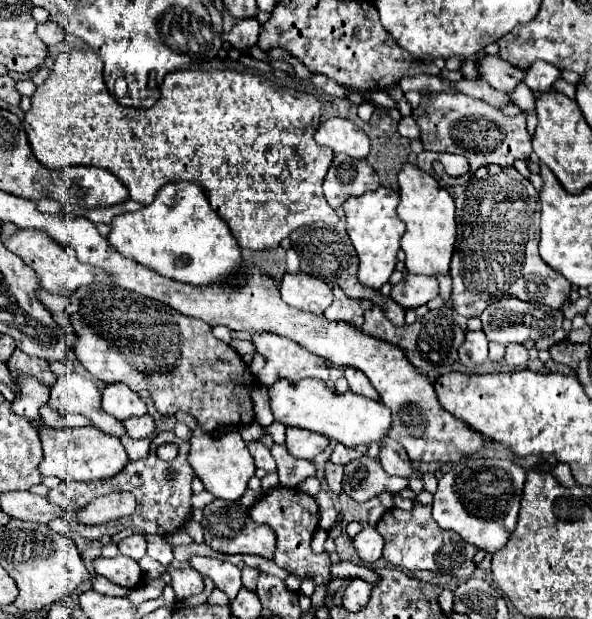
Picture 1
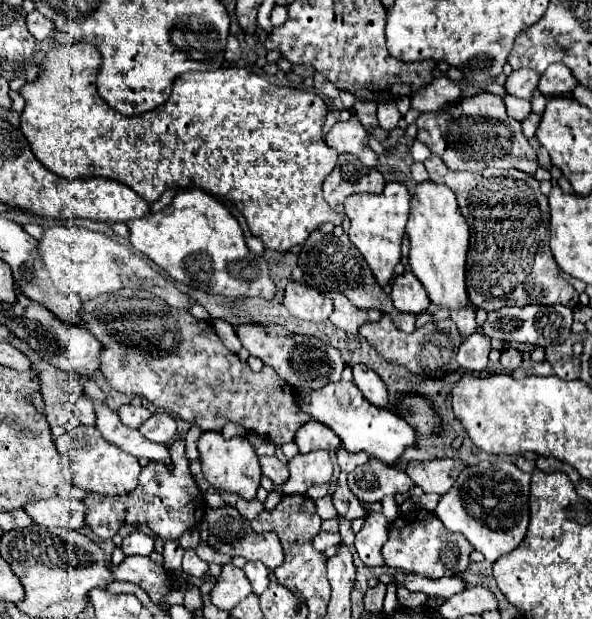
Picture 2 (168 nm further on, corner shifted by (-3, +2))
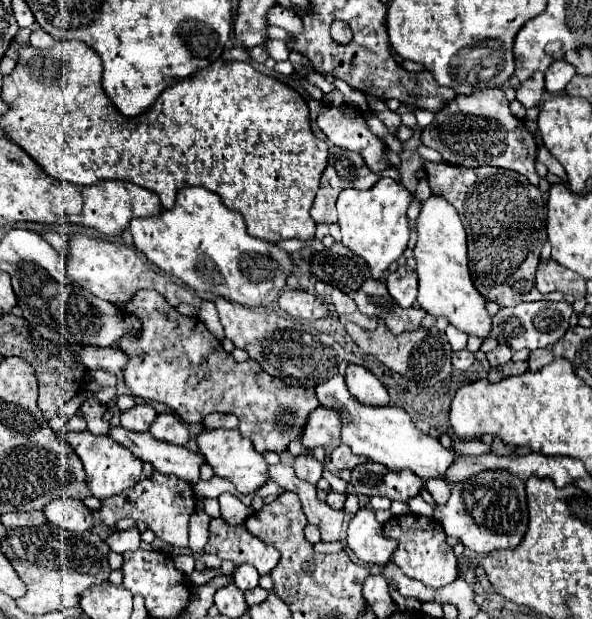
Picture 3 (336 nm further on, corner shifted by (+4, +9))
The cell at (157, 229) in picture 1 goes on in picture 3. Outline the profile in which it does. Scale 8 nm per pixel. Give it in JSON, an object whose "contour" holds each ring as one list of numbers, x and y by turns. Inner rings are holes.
{"contour":[[192,187,192,189,182,189,180,195,176,197,176,205,174,209,170,211,162,211,158,217,146,217,146,219,132,219,130,223,130,233,134,237,134,245,138,251,142,251,150,263,154,263,156,267,160,267,162,271,166,271,168,275,172,277,178,277,182,283,186,283,190,289,194,289,198,295,204,295,204,293,212,293,212,295,220,295,220,297,226,297,228,301,234,301,234,303,240,303,244,307,268,307,274,299,278,299,278,295,284,291,286,287,286,277,294,273,294,261,290,257,290,253,286,253,284,249,276,247,276,245,270,245,268,241,260,241,260,239,254,239,246,233,246,225,244,225,244,217,242,213,238,211,232,211,228,209,222,201,220,201,220,195,204,189,204,187]]}

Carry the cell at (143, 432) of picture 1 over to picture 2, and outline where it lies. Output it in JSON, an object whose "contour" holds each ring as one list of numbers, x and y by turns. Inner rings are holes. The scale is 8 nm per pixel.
{"contour":[[155,412,151,416,151,420,145,420,139,426,139,432,153,442,161,442,161,444,169,444,173,442,173,438,177,436,177,424,175,418,171,414,165,412]]}

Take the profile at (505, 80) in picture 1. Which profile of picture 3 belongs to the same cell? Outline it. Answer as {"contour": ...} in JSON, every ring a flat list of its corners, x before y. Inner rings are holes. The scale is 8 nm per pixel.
{"contour":[[534,73,534,77,530,77,528,81,524,81,518,89,516,89,516,99,526,107,536,107,542,101,544,95,544,73]]}

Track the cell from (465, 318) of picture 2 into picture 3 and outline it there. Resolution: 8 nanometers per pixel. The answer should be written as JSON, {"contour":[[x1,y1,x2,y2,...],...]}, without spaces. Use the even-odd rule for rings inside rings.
{"contour":[[448,325,446,335,448,335,448,341,450,341,450,345,452,345,454,351,462,351,462,349,466,349,466,341,468,341,468,335,466,335,466,333,462,333,462,331,458,331,456,327]]}

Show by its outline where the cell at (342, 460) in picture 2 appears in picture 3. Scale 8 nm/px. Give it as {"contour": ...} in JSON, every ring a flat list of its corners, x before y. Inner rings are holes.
{"contour":[[338,445,334,451,332,451,332,463,336,469,354,469,356,465,360,465,362,461,368,461,368,457,364,455,354,455,348,445]]}

